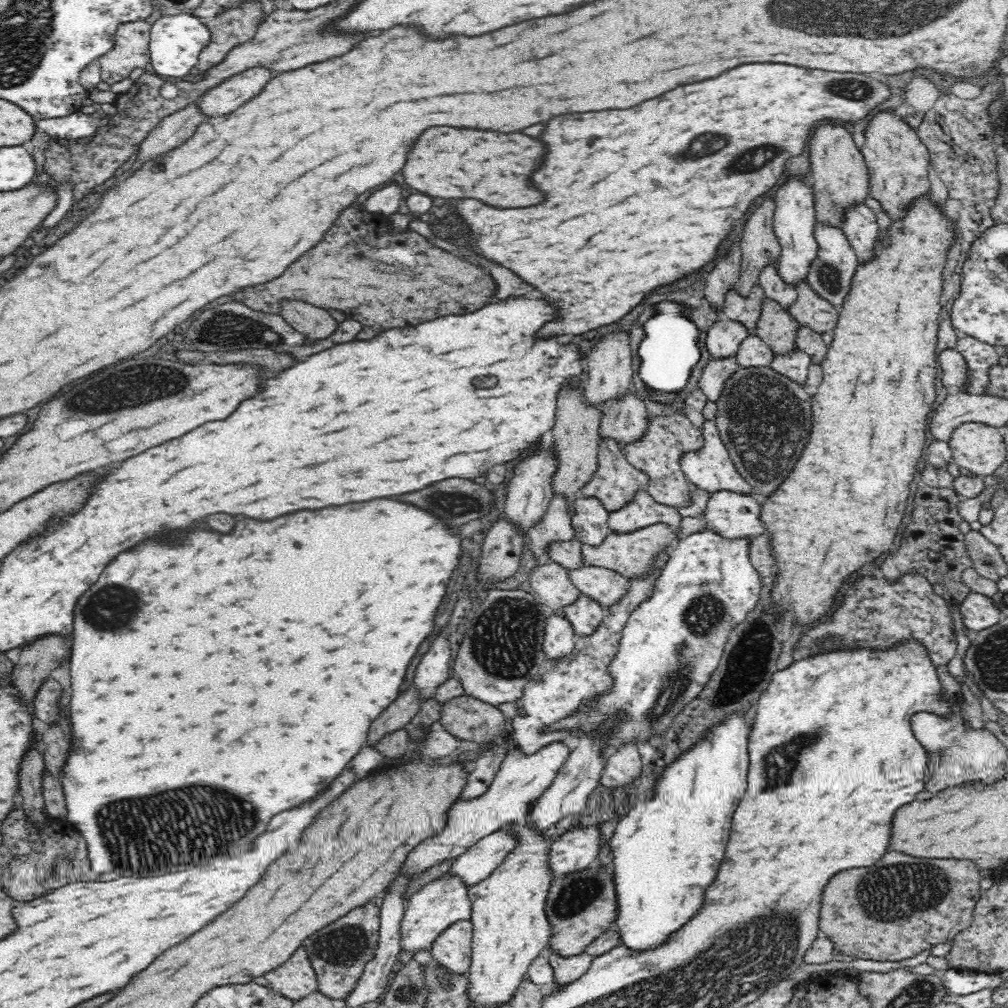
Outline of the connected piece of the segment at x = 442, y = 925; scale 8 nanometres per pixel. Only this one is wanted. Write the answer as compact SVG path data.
M444 874L422 886L406 901L405 913L401 918L399 952L402 963L400 965L413 963L412 956L420 952L430 952L437 938L448 931L450 926L470 919L471 904L468 899L468 889L458 879L452 879L448 874Z

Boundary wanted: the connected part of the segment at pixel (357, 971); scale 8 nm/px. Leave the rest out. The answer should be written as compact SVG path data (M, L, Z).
M371 901L365 906L351 910L329 926L312 934L304 944L310 962L316 971L319 992L327 998L346 1001L362 976L366 964L374 958L380 934L379 902Z

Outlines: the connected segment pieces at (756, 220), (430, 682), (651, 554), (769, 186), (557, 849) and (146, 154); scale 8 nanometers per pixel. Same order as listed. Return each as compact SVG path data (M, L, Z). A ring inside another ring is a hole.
M766 200L746 222L742 248L739 287L737 293L748 299L759 284L762 272L768 266L777 266L782 256L782 245L774 230L774 202Z
M448 637L438 638L432 650L422 658L414 678L415 693L420 703L432 700L438 688L448 680L451 661L449 646Z
M664 522L636 530L632 534L614 534L611 532L598 548L582 544L584 564L585 566L596 566L606 570L613 570L629 581L634 580L634 578L644 580L644 578L652 576L658 570L658 565L656 564L658 564L660 554L672 549L682 537L679 527L671 526Z
M746 64L734 70L728 70L726 74L718 78L710 78L706 82L696 82L690 86L674 88L660 98L652 98L648 102L642 102L626 110L600 110L600 112L584 112L584 114L574 112L574 114L552 118L542 138L550 138L550 146L554 146L554 154L550 154L550 162L546 162L546 170L538 174L538 182L542 182L542 186L550 190L550 198L544 204L526 206L526 208L498 208L498 206L490 206L478 200L460 200L456 202L456 206L462 218L470 222L470 228L474 230L478 238L472 250L512 268L516 274L520 274L526 282L534 284L548 298L554 298L554 302L562 302L562 322L556 322L550 330L562 330L564 334L584 334L584 332L620 322L626 314L630 314L636 306L640 306L644 298L650 296L652 292L664 286L672 286L692 274L698 274L704 266L714 262L720 250L724 248L724 242L730 240L730 232L734 232L734 226L754 210L758 200L762 200L766 194L778 188L776 182L782 180L786 162L794 156L800 156L806 150L810 136L820 124L836 122L836 124L856 126L858 122L862 122L864 118L870 118L876 110L880 110L880 106L888 102L890 98L892 98L890 86L866 74L830 74L830 72L806 70L806 68L790 66L790 64L784 64L784 66L782 64ZM854 82L860 84L860 90L870 90L870 92L864 98L850 98L838 92Z
M593 824L572 828L560 840L552 842L547 850L552 882L587 870L599 853L600 845L600 829Z
M194 101L178 112L165 116L151 131L148 137L141 142L137 159L133 162L146 162L156 155L172 150L186 142L195 131L195 128L206 122L210 116L206 115L198 101Z

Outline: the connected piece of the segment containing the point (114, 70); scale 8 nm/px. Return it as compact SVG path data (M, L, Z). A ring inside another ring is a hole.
M154 8L146 20L126 22L118 26L115 34L116 45L108 54L97 59L101 69L101 80L109 85L129 78L130 72L151 64L149 50L149 30L160 18L158 8Z

